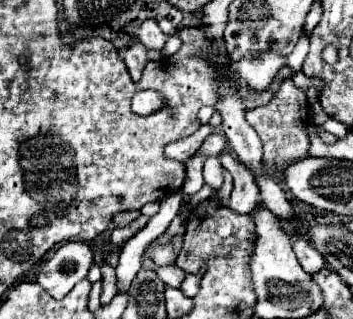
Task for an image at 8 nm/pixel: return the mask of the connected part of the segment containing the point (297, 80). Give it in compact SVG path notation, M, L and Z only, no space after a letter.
M296 72L296 74L294 74L294 78L292 78L292 82L294 82L298 88L302 88L302 90L314 88L316 92L322 92L322 88L324 88L324 80L308 78L308 76L306 76L306 74L302 74L302 72Z

